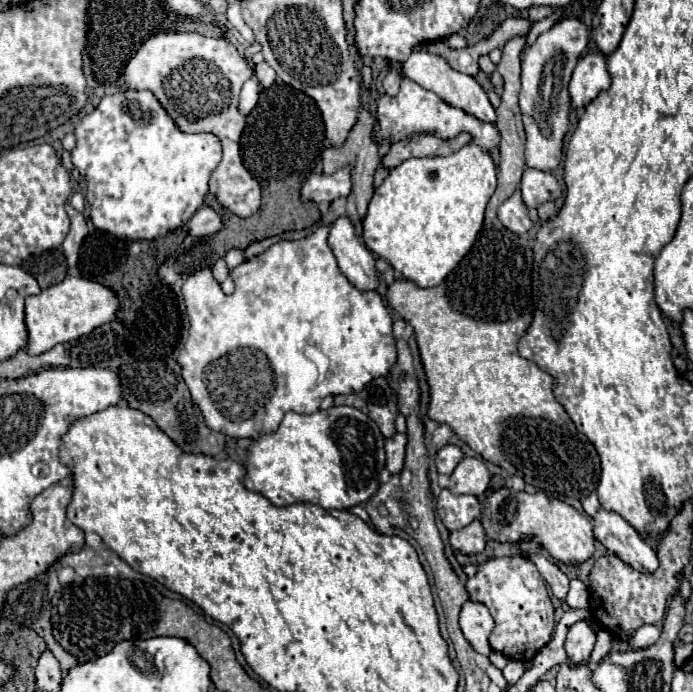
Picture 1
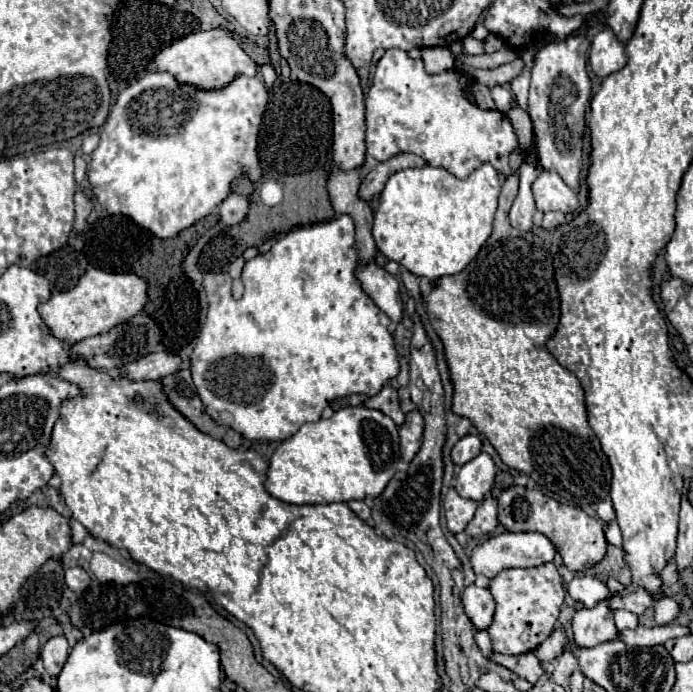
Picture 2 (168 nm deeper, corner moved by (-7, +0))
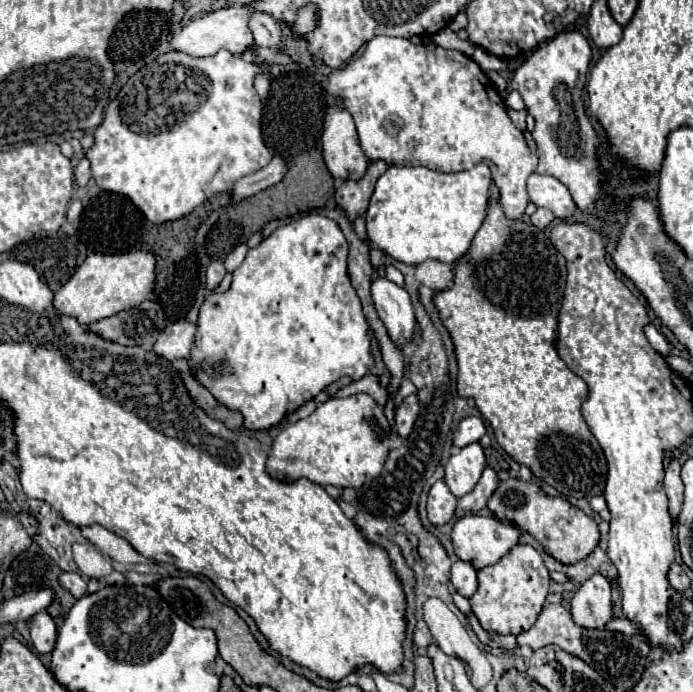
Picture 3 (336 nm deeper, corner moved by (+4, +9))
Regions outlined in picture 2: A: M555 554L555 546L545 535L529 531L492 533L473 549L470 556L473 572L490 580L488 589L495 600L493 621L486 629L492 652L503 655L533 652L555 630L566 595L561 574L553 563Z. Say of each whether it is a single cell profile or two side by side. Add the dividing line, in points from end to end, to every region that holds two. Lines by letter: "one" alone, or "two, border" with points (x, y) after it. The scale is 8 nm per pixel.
A: two, border (552, 562), (542, 562), (528, 567), (504, 568), (489, 579)

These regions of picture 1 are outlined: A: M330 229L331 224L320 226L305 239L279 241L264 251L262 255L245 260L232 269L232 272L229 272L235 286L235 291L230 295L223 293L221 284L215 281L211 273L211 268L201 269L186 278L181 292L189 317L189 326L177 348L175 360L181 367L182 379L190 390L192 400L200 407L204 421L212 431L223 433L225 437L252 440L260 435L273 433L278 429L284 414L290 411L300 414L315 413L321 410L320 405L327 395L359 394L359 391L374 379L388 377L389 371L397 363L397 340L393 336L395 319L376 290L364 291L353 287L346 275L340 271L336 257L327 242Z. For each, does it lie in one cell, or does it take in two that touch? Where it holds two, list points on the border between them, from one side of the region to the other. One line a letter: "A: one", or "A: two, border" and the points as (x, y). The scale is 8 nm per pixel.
A: one

